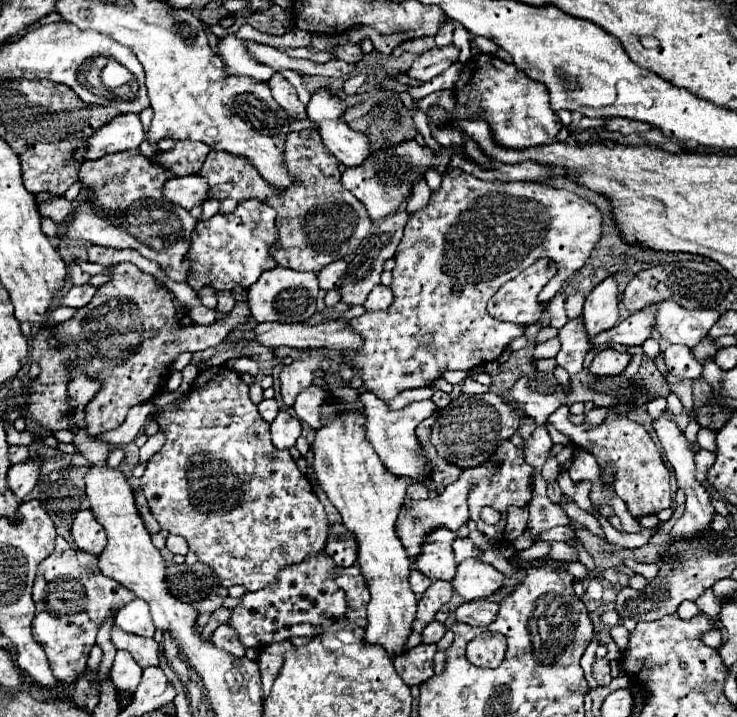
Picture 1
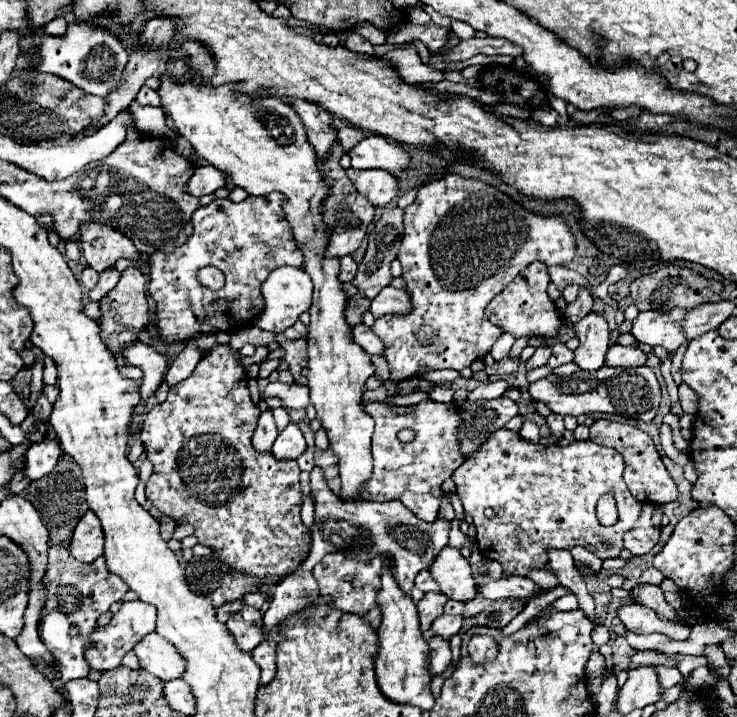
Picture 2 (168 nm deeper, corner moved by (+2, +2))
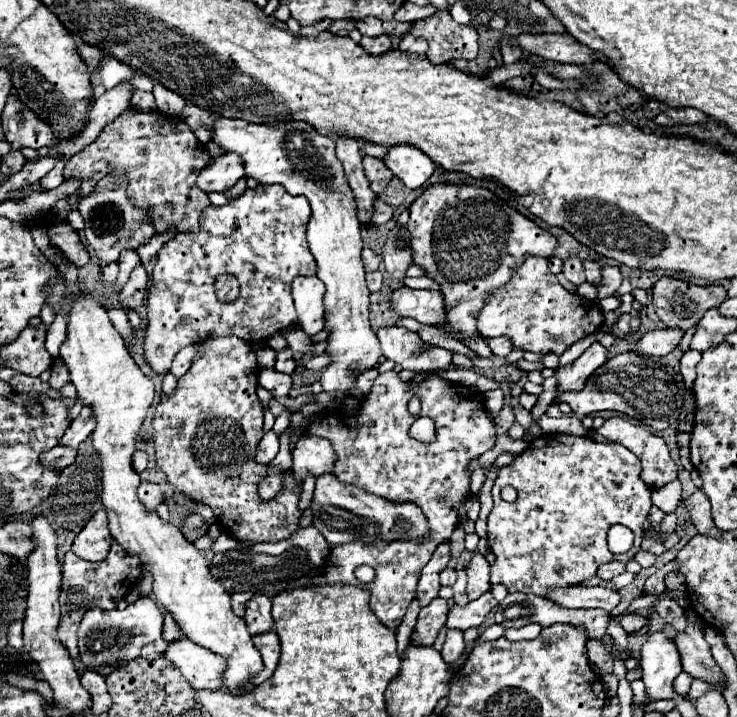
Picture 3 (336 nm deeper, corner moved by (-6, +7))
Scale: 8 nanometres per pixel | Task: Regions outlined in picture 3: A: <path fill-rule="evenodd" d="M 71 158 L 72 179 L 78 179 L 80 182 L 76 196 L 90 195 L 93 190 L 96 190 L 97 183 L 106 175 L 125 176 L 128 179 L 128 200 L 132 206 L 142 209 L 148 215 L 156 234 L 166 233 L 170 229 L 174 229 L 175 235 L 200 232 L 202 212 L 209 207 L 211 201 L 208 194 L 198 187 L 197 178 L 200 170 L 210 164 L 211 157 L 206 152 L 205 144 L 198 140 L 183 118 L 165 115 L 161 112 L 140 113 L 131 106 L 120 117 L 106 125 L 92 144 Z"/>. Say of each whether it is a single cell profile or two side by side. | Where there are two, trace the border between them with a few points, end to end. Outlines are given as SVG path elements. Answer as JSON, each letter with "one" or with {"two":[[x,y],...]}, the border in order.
{"A":"one"}

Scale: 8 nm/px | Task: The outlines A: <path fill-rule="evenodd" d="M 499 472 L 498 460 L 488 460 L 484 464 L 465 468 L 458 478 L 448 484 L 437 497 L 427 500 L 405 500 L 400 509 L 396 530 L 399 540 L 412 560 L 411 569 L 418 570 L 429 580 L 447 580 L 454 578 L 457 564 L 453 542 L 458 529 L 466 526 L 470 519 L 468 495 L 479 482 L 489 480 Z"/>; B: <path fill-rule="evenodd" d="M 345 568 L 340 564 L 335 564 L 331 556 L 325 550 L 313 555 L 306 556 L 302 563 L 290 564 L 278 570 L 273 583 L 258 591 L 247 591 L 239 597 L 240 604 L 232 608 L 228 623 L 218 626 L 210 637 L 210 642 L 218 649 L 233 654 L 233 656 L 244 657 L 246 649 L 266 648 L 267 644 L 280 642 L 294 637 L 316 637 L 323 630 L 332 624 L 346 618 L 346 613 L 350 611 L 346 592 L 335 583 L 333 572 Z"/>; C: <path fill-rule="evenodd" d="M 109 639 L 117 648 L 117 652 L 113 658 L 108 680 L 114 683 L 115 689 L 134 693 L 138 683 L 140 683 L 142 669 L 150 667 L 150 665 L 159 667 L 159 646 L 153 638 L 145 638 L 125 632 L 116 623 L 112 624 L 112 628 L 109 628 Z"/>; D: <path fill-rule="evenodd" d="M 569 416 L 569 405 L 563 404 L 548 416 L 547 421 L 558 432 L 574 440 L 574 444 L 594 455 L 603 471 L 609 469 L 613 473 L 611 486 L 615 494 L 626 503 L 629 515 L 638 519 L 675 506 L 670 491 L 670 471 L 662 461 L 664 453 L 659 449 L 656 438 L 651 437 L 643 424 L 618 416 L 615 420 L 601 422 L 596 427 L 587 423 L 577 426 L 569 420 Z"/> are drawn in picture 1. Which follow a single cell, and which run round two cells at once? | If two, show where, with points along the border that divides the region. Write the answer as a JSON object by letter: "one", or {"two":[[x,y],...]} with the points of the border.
{"A":{"two":[[456,533],[445,526],[438,526],[432,529],[422,540],[420,550],[412,560]]},"B":{"two":[[228,623],[239,643],[245,649]]},"C":{"two":[[117,650],[125,650],[143,668]]},"D":"one"}

